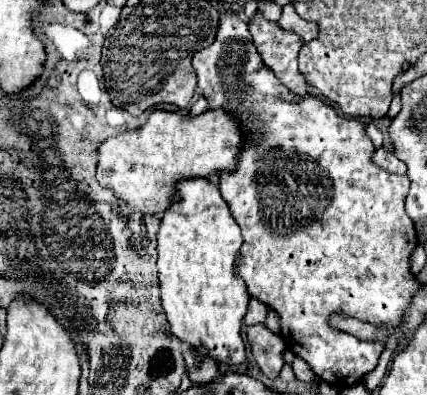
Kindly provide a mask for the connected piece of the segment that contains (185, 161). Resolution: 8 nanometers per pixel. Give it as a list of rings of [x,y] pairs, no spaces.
[[[221,108],[205,110],[199,116],[169,112],[169,110],[153,110],[141,128],[111,136],[99,144],[99,168],[97,168],[99,184],[111,188],[115,196],[121,198],[131,212],[163,214],[171,204],[175,182],[179,180],[181,174],[183,178],[193,178],[193,176],[207,178],[211,172],[233,168],[239,152],[239,144],[241,144],[241,130],[237,128],[237,122],[227,110]]]

